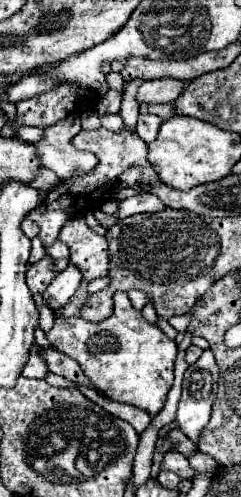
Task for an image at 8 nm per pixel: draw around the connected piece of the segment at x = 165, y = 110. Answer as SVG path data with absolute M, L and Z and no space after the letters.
M172 102L170 104L142 104L140 106L142 114L156 114L160 116L164 122L170 120L172 116L176 116L176 112L172 112Z

